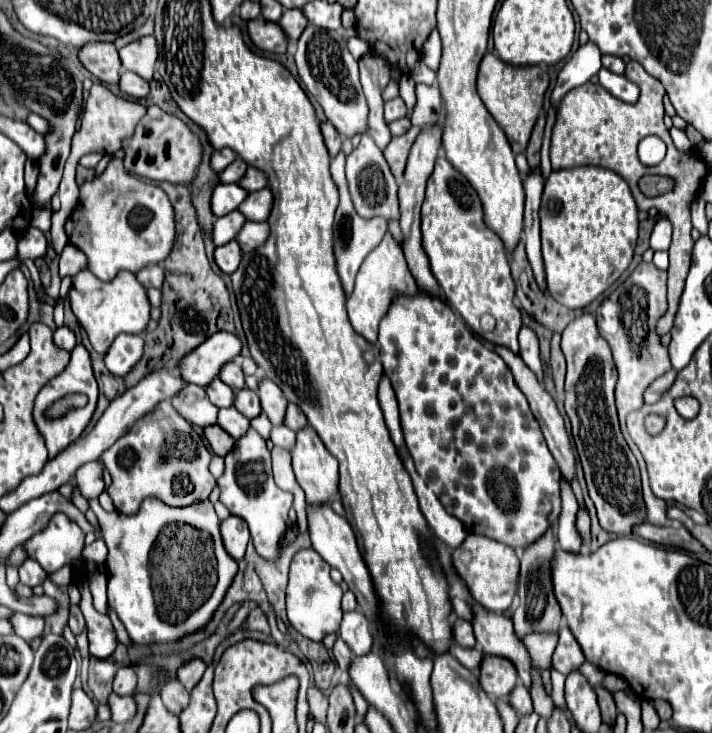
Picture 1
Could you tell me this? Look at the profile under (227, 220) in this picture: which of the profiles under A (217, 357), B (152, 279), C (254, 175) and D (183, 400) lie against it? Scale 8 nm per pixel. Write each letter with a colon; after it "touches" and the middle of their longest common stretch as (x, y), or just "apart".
A: apart
B: apart
C: apart
D: apart

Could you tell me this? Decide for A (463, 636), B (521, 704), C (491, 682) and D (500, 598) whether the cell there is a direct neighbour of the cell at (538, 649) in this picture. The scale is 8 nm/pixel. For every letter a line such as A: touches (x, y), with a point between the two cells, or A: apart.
A: apart
B: apart
C: apart
D: apart

